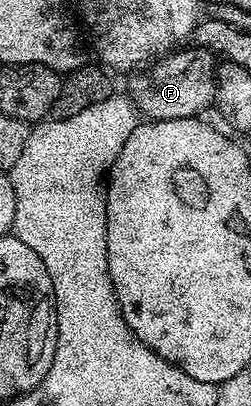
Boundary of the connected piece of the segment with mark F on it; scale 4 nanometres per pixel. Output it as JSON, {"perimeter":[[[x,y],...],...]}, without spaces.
{"perimeter":[[[189,48],[174,49],[152,64],[128,75],[127,97],[133,101],[138,115],[154,122],[183,120],[204,115],[204,110],[214,105],[218,90],[218,79],[215,77],[215,67],[213,68],[215,54],[208,49],[185,49]]]}

